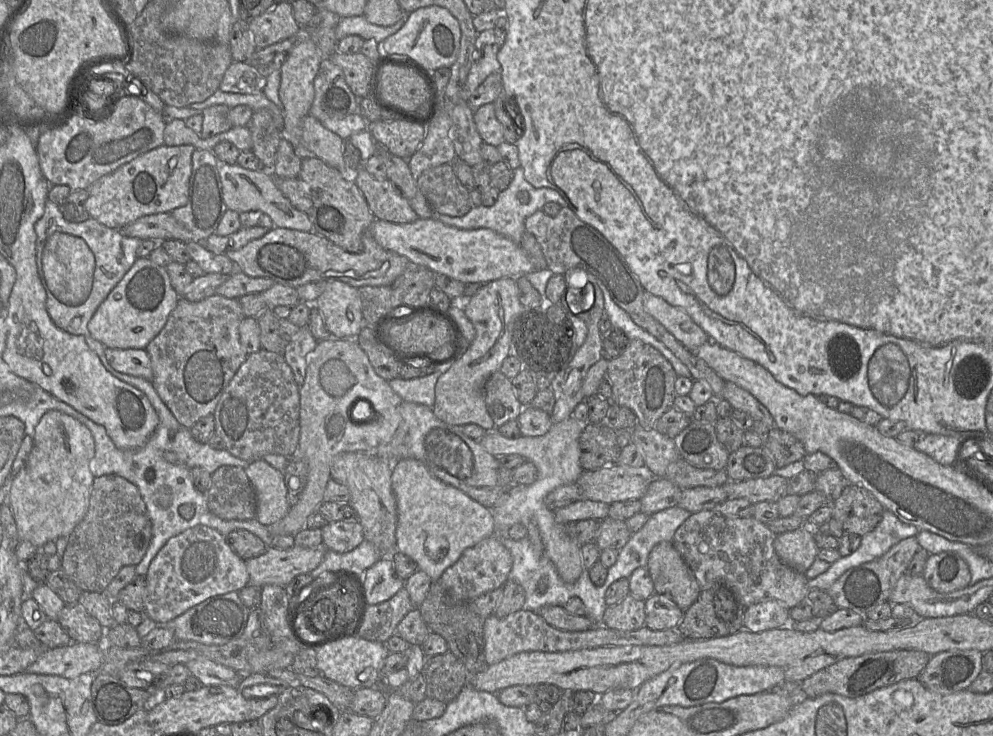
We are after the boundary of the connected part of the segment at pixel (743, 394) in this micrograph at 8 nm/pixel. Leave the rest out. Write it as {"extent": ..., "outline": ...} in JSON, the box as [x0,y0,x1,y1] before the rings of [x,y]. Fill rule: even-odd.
{"extent":[720,382,774,427],"outline":[[[725,382],[720,398],[727,400],[733,409],[746,412],[754,420],[763,421],[770,427],[774,427],[774,419],[768,409],[747,390],[733,382]]]}

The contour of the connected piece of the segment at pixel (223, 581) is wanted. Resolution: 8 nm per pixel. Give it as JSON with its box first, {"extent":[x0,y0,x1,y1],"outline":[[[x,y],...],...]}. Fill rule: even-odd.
{"extent":[144,525,249,623],"outline":[[[204,525],[189,528],[170,538],[150,563],[145,578],[144,614],[156,623],[168,623],[209,598],[230,592],[238,592],[246,585],[249,585],[246,562],[230,548],[221,533]]]}

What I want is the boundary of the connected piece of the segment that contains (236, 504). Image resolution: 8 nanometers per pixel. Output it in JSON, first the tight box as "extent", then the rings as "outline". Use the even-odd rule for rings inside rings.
{"extent":[207,466,257,520],"outline":[[[221,466],[211,474],[207,504],[210,512],[223,520],[254,519],[257,499],[245,470],[236,466]]]}

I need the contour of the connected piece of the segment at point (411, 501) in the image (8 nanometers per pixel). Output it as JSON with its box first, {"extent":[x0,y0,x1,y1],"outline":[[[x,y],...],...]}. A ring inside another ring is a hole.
{"extent":[391,458,495,582],"outline":[[[407,458],[394,462],[391,485],[398,517],[396,550],[413,559],[418,570],[425,572],[433,582],[438,581],[443,572],[457,562],[465,549],[495,534],[494,517],[490,508],[435,477],[419,460]]]}

